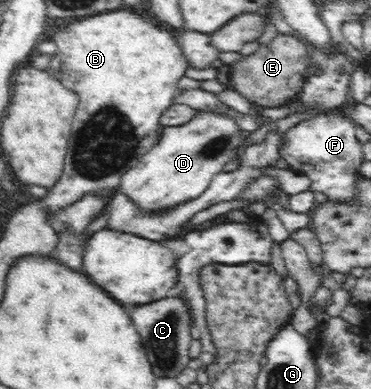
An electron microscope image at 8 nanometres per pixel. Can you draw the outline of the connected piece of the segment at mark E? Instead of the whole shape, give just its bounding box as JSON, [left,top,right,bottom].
[230,36,310,108]

